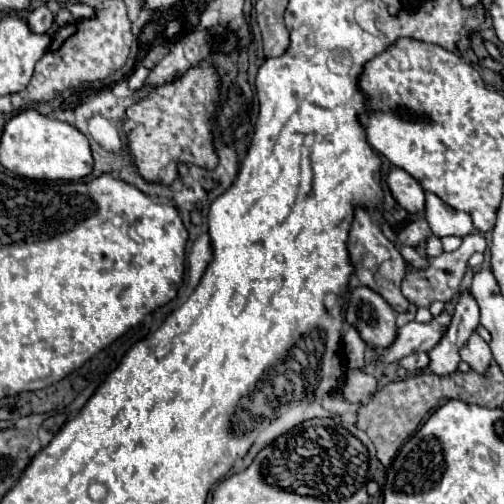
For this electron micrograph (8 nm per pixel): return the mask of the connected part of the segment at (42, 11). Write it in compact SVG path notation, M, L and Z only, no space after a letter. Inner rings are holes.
M41 5L41 7L37 7L37 9L33 9L31 13L29 13L29 27L33 29L33 31L37 31L37 33L45 33L45 31L49 31L49 27L53 25L53 13L49 11L49 7L47 5Z

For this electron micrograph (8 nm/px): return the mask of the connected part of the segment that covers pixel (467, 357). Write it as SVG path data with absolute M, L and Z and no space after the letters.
M473 333L467 341L467 345L461 349L461 359L465 363L469 363L475 373L485 375L493 361L493 353L491 353L489 345L477 333Z

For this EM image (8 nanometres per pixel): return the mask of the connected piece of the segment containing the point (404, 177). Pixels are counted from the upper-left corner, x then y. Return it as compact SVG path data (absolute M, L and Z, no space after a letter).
M393 167L391 173L387 175L387 185L393 193L393 197L397 199L397 203L409 211L409 213L425 213L425 189L421 187L421 183L411 177L409 173L405 173L403 169Z

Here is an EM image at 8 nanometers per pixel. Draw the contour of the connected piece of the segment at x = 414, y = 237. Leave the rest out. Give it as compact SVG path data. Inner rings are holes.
M417 219L417 221L409 223L403 231L399 231L397 237L401 243L415 247L419 241L425 241L429 237L429 223L425 219Z

